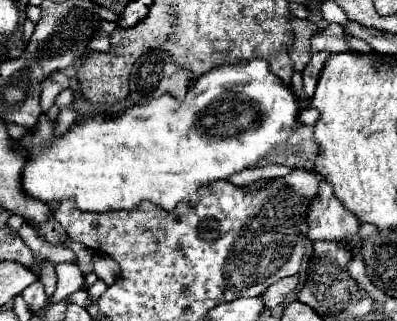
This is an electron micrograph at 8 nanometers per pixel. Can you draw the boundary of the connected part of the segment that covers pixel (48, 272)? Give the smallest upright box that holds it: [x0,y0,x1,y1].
[39,262,57,300]

